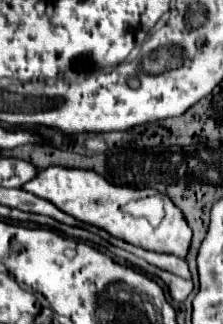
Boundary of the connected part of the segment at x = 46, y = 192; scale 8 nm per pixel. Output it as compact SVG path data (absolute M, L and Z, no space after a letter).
M50 166L38 172L38 176L24 186L24 190L30 194L38 194L40 198L50 198L50 202L54 202L54 206L58 206L62 212L82 222L104 228L116 238L122 238L146 250L166 252L178 258L186 258L190 250L192 230L186 224L182 210L178 210L174 202L170 202L170 198L166 198L158 190L114 186L94 170L74 170L62 166Z

